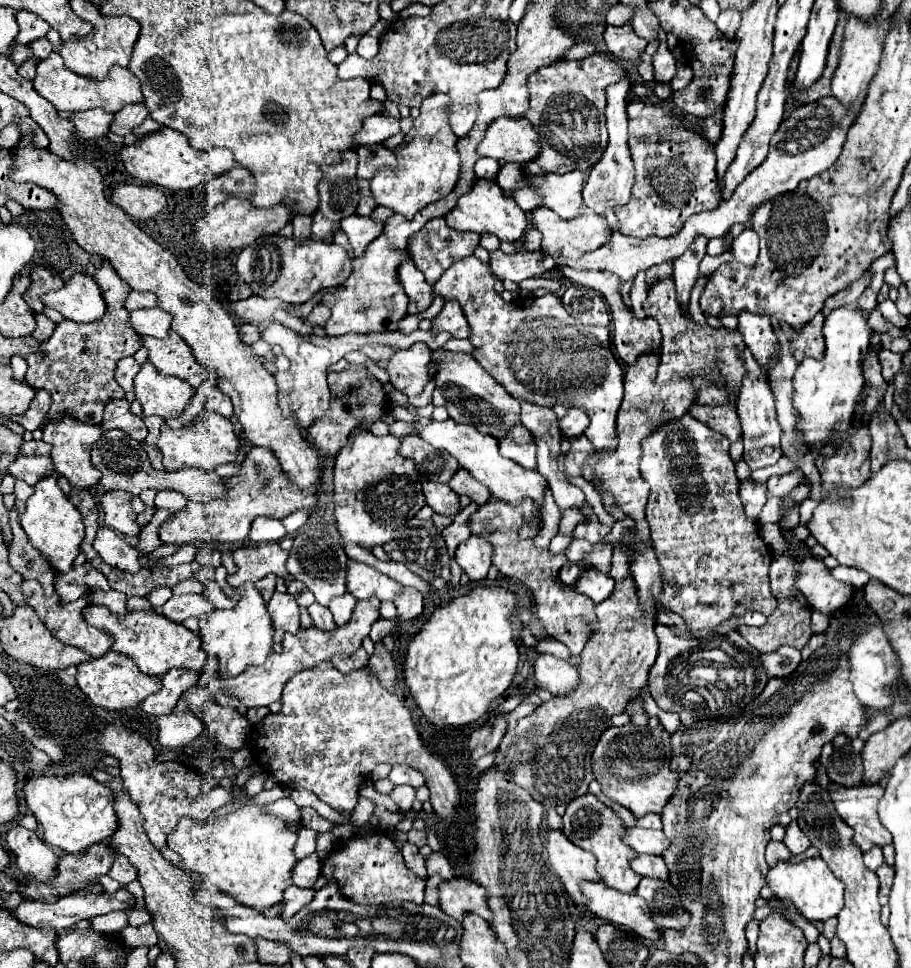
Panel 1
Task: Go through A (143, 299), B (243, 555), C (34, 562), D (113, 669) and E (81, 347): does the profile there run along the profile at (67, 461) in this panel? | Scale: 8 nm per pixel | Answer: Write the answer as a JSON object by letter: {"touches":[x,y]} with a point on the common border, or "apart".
{"A":"apart","B":"apart","C":"apart","D":"apart","E":{"touches":[74,418]}}

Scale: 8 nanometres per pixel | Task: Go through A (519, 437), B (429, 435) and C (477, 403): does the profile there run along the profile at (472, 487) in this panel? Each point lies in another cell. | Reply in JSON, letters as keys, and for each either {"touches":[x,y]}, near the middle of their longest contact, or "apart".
{"A":"apart","B":{"touches":[476,480]},"C":"apart"}

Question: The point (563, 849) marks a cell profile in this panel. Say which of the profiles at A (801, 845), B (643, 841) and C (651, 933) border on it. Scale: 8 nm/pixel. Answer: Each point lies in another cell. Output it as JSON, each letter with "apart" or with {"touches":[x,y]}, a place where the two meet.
{"A":"apart","B":"apart","C":{"touches":[582,891]}}

